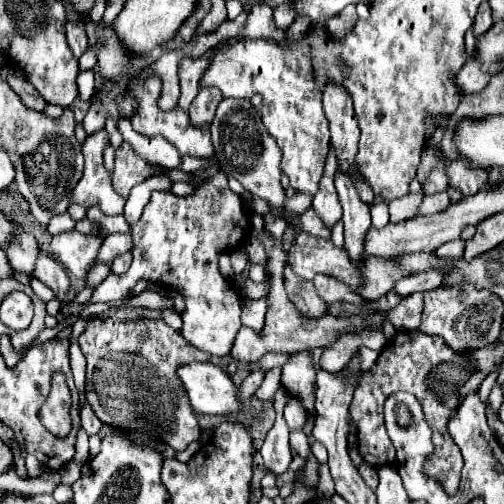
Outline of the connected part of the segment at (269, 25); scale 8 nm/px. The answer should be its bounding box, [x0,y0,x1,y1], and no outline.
[232,3,285,43]

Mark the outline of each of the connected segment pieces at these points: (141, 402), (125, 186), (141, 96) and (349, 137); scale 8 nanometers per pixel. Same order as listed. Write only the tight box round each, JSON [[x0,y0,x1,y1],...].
[[79,319,209,451],[113,143,155,199],[127,77,213,159],[323,81,359,175]]

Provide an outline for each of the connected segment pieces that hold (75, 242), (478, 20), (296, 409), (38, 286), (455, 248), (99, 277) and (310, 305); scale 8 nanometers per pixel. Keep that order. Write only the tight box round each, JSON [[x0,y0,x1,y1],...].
[[49,229,103,279],[473,1,493,37],[285,399,307,431],[31,277,55,303],[437,239,465,257],[85,265,109,291],[285,267,329,319]]

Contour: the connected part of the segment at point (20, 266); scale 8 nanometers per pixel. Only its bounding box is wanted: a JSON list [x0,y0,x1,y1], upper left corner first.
[3,233,39,275]

